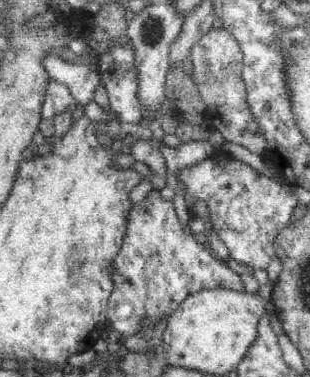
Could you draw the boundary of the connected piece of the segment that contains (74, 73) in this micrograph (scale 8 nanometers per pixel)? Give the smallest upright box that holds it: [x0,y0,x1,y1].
[43,54,102,105]

